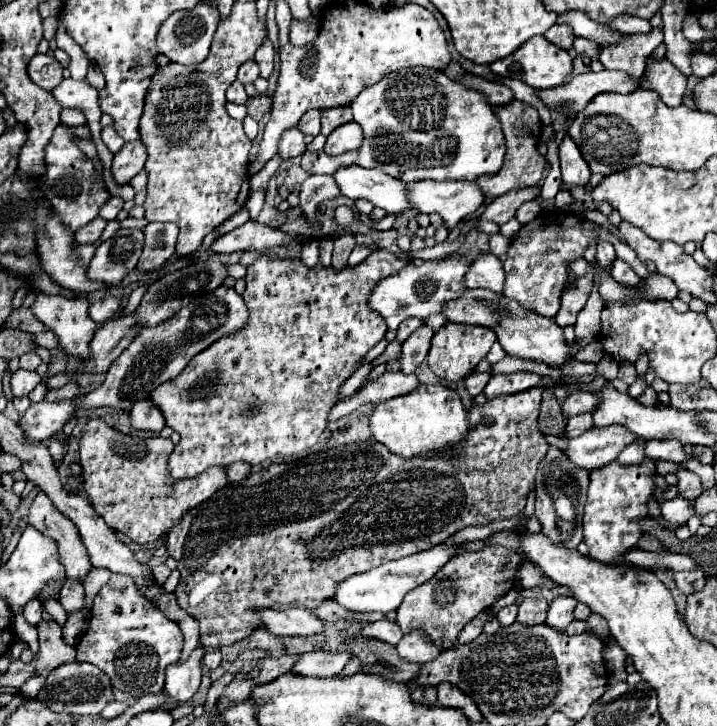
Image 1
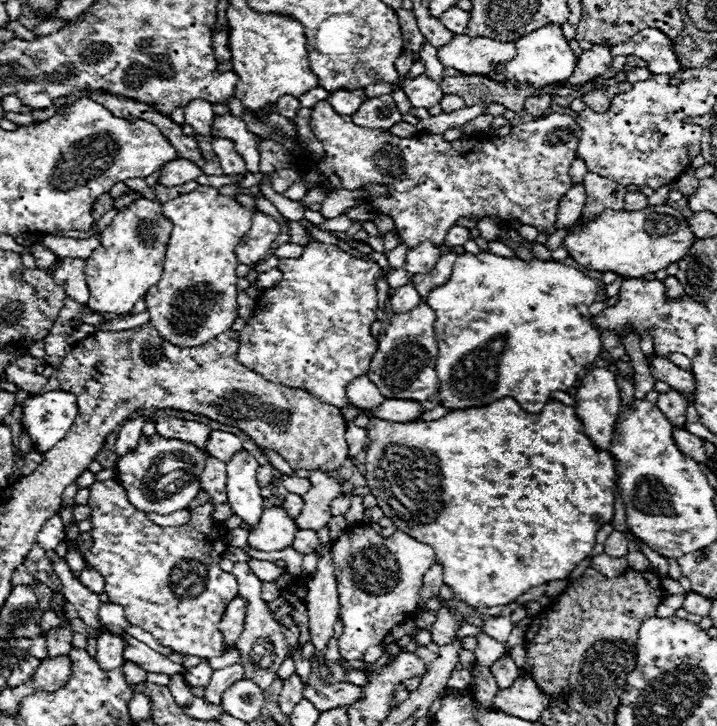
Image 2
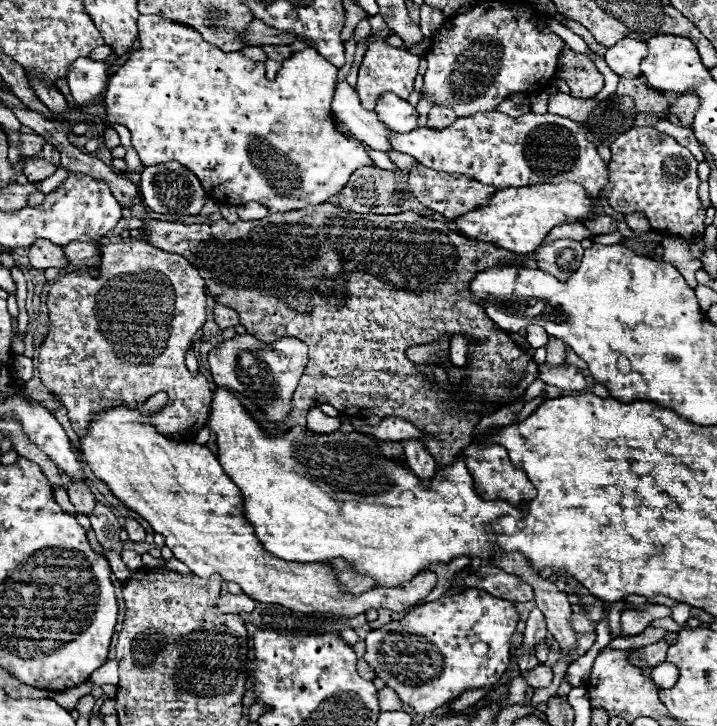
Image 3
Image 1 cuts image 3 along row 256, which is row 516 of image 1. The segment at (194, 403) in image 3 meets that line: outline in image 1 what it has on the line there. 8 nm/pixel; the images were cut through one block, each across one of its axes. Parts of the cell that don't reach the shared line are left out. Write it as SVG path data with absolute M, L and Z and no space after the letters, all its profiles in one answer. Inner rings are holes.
M92 418L82 428L80 462L84 468L84 490L104 522L136 544L150 544L168 534L188 510L208 500L228 482L224 468L208 468L194 478L168 486L166 466L172 450L174 444L170 438L126 436L110 428L102 418Z

